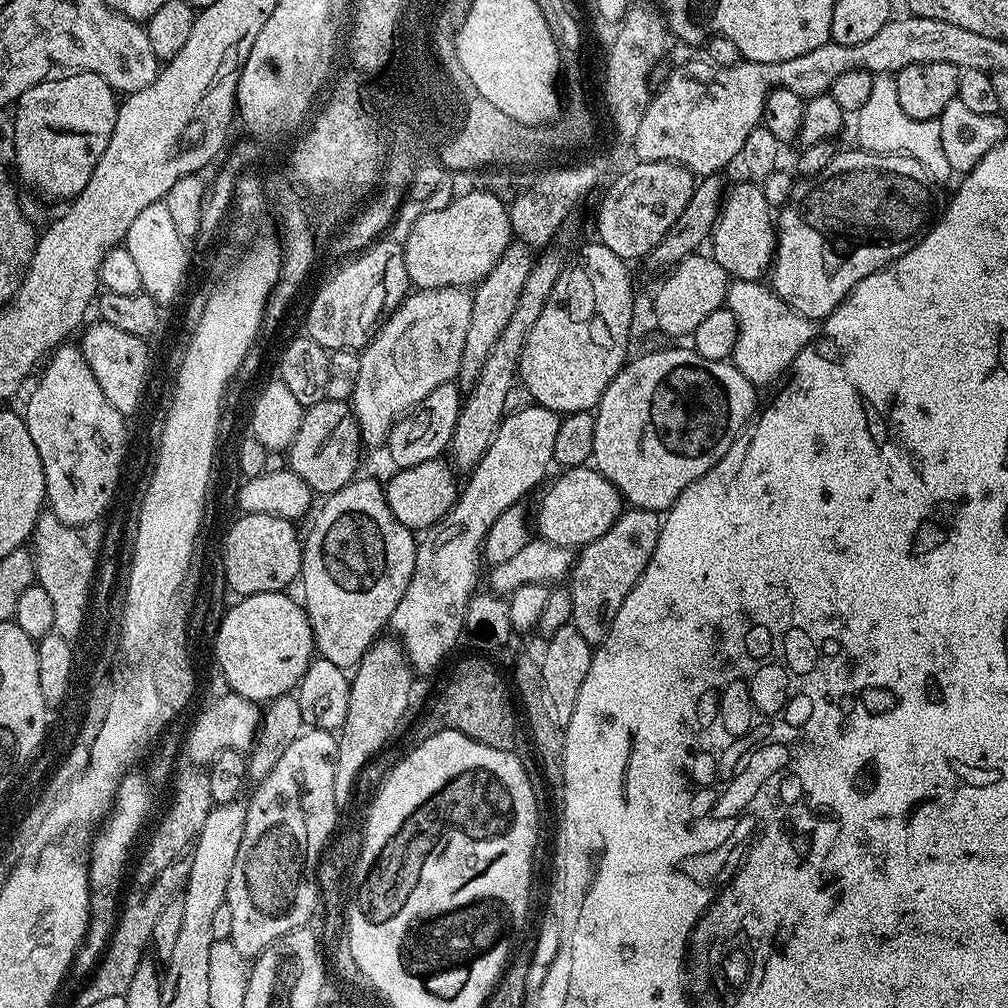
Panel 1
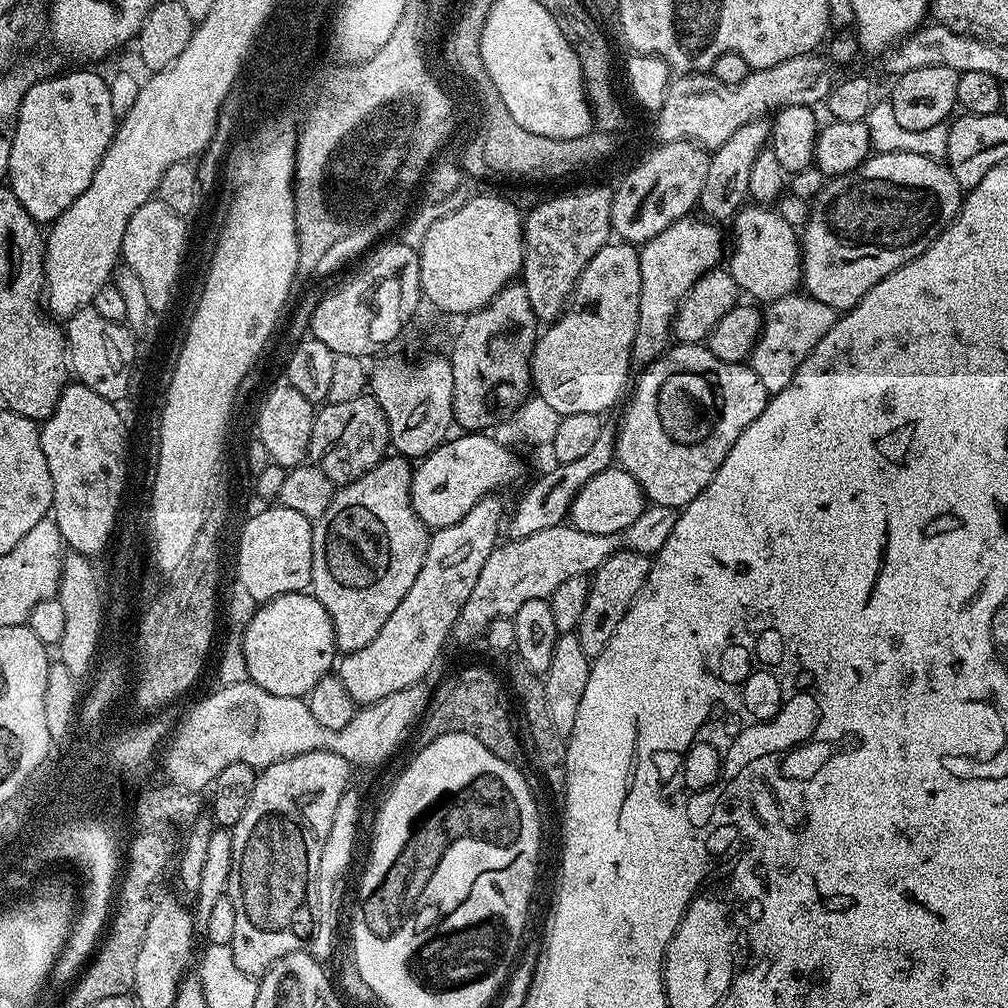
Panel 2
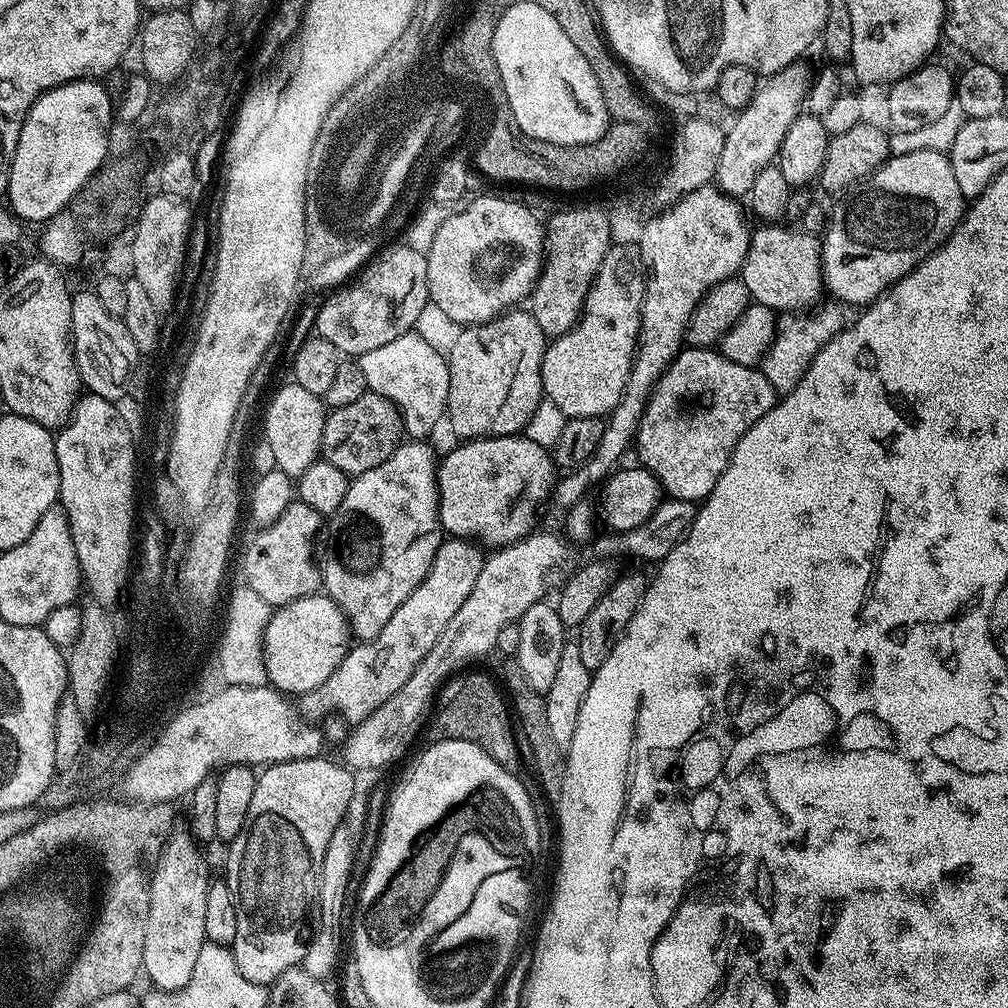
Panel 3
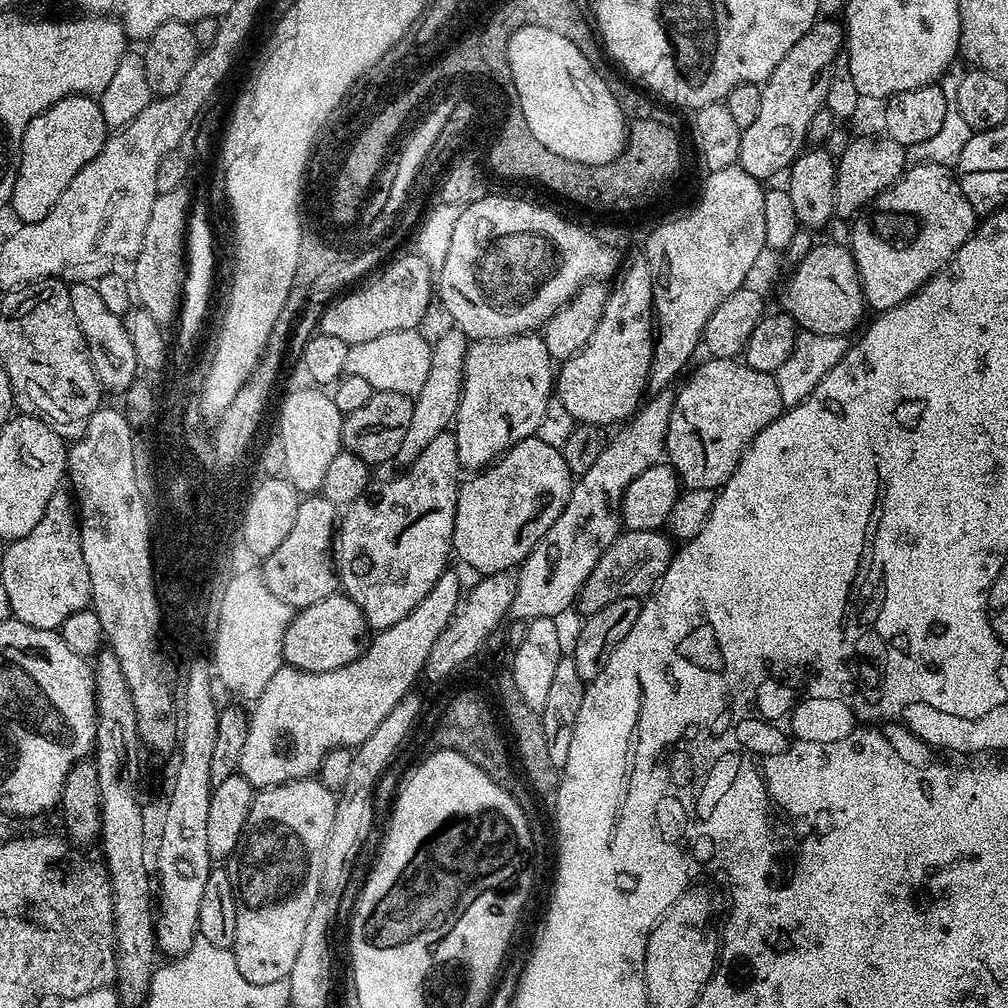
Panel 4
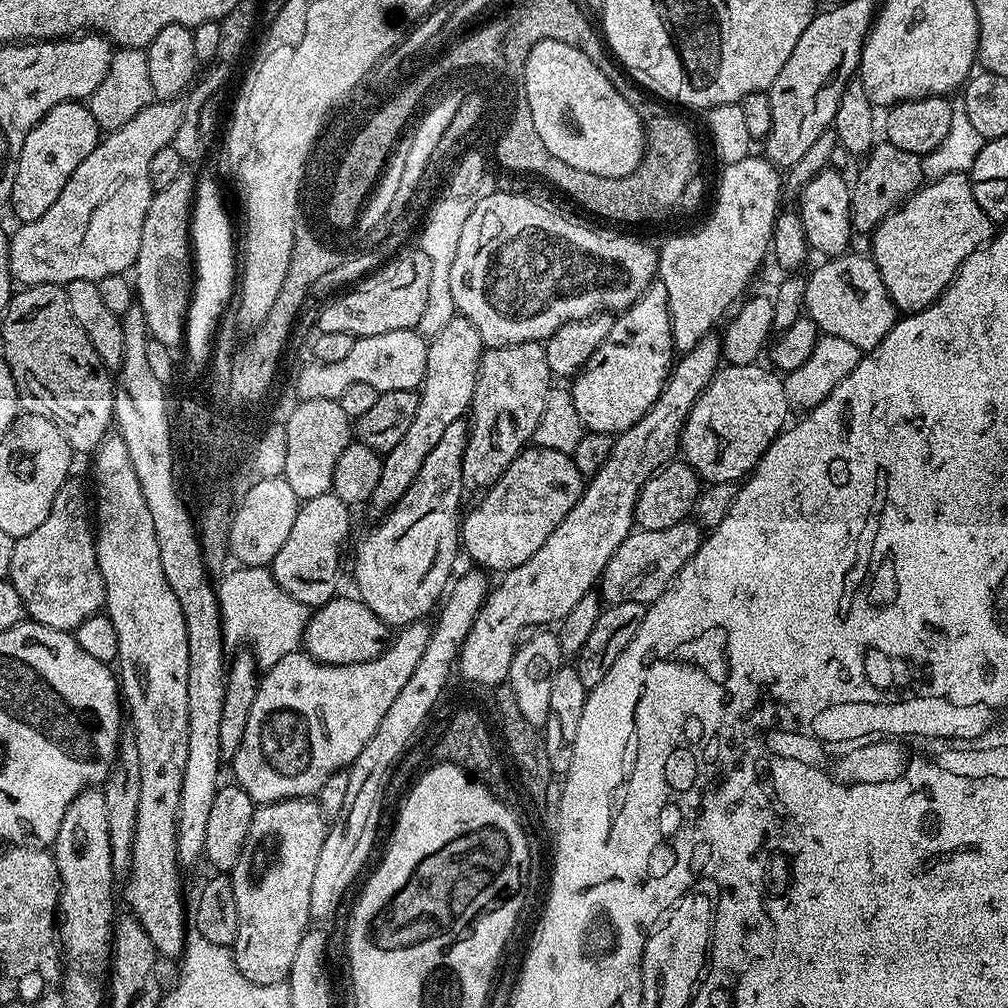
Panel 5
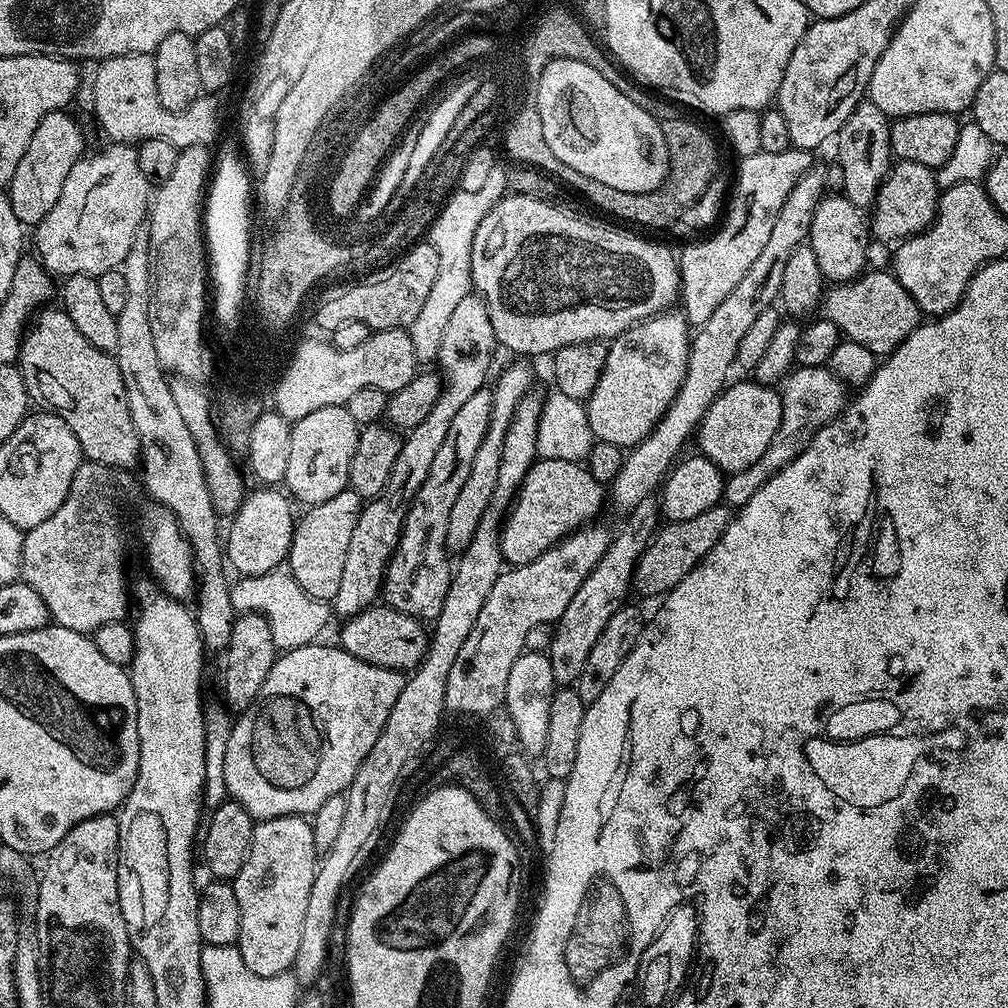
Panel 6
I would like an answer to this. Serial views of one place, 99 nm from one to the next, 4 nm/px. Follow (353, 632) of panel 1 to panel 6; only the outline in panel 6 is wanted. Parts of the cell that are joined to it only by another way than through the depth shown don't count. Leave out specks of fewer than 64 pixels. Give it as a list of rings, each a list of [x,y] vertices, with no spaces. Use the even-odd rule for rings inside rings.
[[[481,390],[471,395],[469,399],[454,414],[454,422],[450,422],[450,430],[446,430],[446,438],[442,442],[438,454],[434,454],[434,462],[430,465],[430,474],[426,474],[426,482],[413,498],[412,505],[404,519],[400,530],[400,540],[396,543],[396,550],[388,559],[388,568],[384,572],[384,587],[382,600],[387,607],[414,616],[421,622],[434,622],[438,614],[442,614],[442,602],[446,602],[446,590],[450,590],[453,565],[448,564],[450,553],[446,546],[446,525],[450,522],[450,510],[458,499],[458,490],[462,490],[462,482],[470,474],[470,462],[474,462],[474,453],[478,446],[482,446],[482,438],[486,438],[486,430],[490,426],[490,406],[492,393]]]

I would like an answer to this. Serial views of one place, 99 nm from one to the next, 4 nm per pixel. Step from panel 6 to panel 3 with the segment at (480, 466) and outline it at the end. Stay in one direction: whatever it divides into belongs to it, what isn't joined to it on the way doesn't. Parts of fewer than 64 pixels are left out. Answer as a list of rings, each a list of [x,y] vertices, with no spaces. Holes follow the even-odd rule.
[[[509,310],[494,320],[487,320],[484,324],[469,324],[457,332],[460,333],[453,338],[452,345],[446,348],[450,370],[446,424],[452,427],[453,434],[457,436],[455,439],[463,442],[484,440],[488,436],[515,436],[523,433],[545,397],[542,386],[542,358],[546,337],[542,334],[542,326],[534,322],[531,311]]]

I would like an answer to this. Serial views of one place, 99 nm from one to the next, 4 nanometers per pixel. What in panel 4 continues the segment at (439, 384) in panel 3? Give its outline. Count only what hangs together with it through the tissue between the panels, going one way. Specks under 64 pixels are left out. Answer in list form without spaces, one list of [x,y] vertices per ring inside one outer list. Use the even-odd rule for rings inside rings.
[[[398,330],[394,334],[382,334],[379,338],[370,338],[370,342],[358,342],[348,345],[345,373],[349,376],[366,378],[377,392],[397,392],[415,397],[426,383],[426,374],[430,374],[432,344],[420,330]]]

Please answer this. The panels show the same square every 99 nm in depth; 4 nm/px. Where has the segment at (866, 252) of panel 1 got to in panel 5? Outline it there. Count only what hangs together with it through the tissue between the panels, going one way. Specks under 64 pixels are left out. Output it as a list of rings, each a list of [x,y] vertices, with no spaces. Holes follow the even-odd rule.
[[[968,173],[946,174],[946,178],[938,178],[917,188],[916,193],[876,225],[875,232],[870,236],[870,258],[876,264],[878,274],[896,309],[901,313],[911,314],[929,308],[950,286],[962,262],[966,262],[966,258],[970,258],[974,250],[984,247],[993,235],[994,222],[984,213],[982,206],[974,202]]]

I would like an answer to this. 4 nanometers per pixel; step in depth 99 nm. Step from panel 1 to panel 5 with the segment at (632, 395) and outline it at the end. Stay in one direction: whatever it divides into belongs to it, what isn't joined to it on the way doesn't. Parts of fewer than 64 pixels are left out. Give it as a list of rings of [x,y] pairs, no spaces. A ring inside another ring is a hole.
[[[759,363],[746,366],[728,364],[721,367],[709,385],[702,390],[701,396],[694,402],[693,409],[686,418],[679,451],[682,453],[683,463],[690,465],[705,485],[736,484],[743,481],[755,468],[765,450],[772,445],[774,438],[779,436],[789,423],[790,407],[783,379],[771,367],[760,367]]]

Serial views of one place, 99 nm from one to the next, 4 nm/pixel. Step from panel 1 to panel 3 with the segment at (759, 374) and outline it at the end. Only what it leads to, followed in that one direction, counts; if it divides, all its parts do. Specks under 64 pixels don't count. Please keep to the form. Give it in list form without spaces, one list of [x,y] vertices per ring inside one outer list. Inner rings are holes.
[[[834,306],[823,308],[810,317],[808,314],[785,313],[777,319],[775,340],[760,366],[764,377],[777,393],[792,392],[804,377],[819,349],[844,330],[846,319],[844,320],[843,314]]]

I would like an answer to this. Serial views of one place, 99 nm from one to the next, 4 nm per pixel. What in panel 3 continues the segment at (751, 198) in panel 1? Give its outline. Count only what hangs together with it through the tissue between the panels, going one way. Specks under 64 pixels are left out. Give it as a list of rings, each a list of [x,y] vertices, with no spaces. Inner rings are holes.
[[[760,226],[752,233],[752,244],[748,247],[748,254],[744,259],[744,266],[738,276],[743,280],[746,290],[750,290],[753,301],[762,306],[770,306],[777,314],[800,314],[811,304],[821,303],[820,295],[826,292],[825,269],[822,263],[822,244],[808,232],[789,230],[784,226]]]

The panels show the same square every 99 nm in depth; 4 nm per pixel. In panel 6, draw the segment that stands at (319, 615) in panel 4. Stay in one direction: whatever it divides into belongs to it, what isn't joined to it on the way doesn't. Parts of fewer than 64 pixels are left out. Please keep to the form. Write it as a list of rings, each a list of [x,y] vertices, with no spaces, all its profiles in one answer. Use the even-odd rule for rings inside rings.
[[[387,606],[365,608],[357,616],[347,617],[341,624],[344,625],[340,628],[339,647],[379,668],[393,668],[396,672],[415,670],[428,652],[429,629],[416,617]]]

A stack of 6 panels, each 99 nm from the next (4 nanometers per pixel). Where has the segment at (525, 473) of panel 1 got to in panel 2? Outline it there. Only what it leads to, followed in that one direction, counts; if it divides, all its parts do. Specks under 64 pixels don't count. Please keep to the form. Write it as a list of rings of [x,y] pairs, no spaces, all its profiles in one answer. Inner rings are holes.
[[[496,494],[482,497],[454,526],[437,528],[429,535],[422,570],[418,570],[414,586],[406,590],[406,598],[402,598],[394,614],[386,618],[386,626],[378,630],[378,638],[374,638],[370,646],[349,652],[339,661],[338,676],[356,706],[376,704],[398,690],[406,690],[406,686],[421,683],[435,666],[448,636],[450,640],[453,635],[466,598],[470,598],[478,583],[486,558],[490,558],[498,543],[496,531],[499,528],[501,531],[501,521],[506,516],[506,508],[504,512],[499,498]]]

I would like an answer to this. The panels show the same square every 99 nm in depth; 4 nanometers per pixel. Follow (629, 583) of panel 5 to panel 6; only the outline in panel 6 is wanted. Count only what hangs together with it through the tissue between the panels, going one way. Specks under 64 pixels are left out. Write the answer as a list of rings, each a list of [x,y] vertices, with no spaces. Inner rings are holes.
[[[721,502],[710,510],[702,510],[702,514],[698,514],[694,518],[665,523],[653,536],[652,541],[648,544],[648,549],[636,564],[632,575],[633,589],[637,593],[640,591],[644,596],[660,598],[674,586],[678,586],[678,582],[682,582],[682,578],[686,578],[686,574],[690,574],[690,570],[694,570],[694,566],[700,564],[705,554],[714,550],[714,546],[720,541],[722,534],[726,534],[733,515],[733,509]]]

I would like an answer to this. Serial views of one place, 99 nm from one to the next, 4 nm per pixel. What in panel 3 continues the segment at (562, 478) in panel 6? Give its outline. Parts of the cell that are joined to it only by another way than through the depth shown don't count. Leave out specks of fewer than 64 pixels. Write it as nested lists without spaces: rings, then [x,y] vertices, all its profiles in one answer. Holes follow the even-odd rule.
[[[525,434],[515,436],[488,436],[484,440],[466,440],[455,445],[457,448],[448,457],[441,459],[438,464],[437,484],[440,487],[440,526],[449,537],[471,538],[481,545],[489,544],[489,549],[505,548],[507,544],[516,544],[526,536],[533,535],[536,515],[543,504],[549,503],[553,487],[558,479],[558,469],[553,461],[551,451],[532,441]]]

